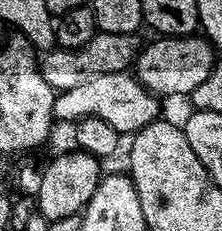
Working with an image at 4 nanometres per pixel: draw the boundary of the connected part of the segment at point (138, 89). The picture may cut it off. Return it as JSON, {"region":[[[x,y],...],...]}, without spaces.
{"region":[[[130,72],[106,73],[80,83],[78,87],[69,87],[56,96],[53,103],[55,121],[74,123],[86,117],[96,117],[109,123],[121,135],[134,135],[153,123],[159,116],[160,98],[156,97],[140,83]]]}

